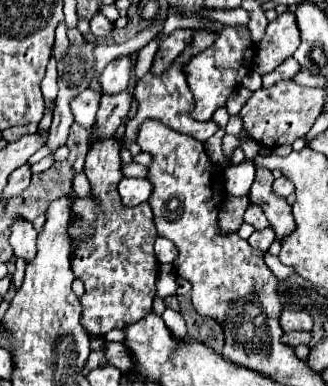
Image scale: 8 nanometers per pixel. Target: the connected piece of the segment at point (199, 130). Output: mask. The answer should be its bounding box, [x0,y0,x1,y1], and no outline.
[123,28,219,144]

